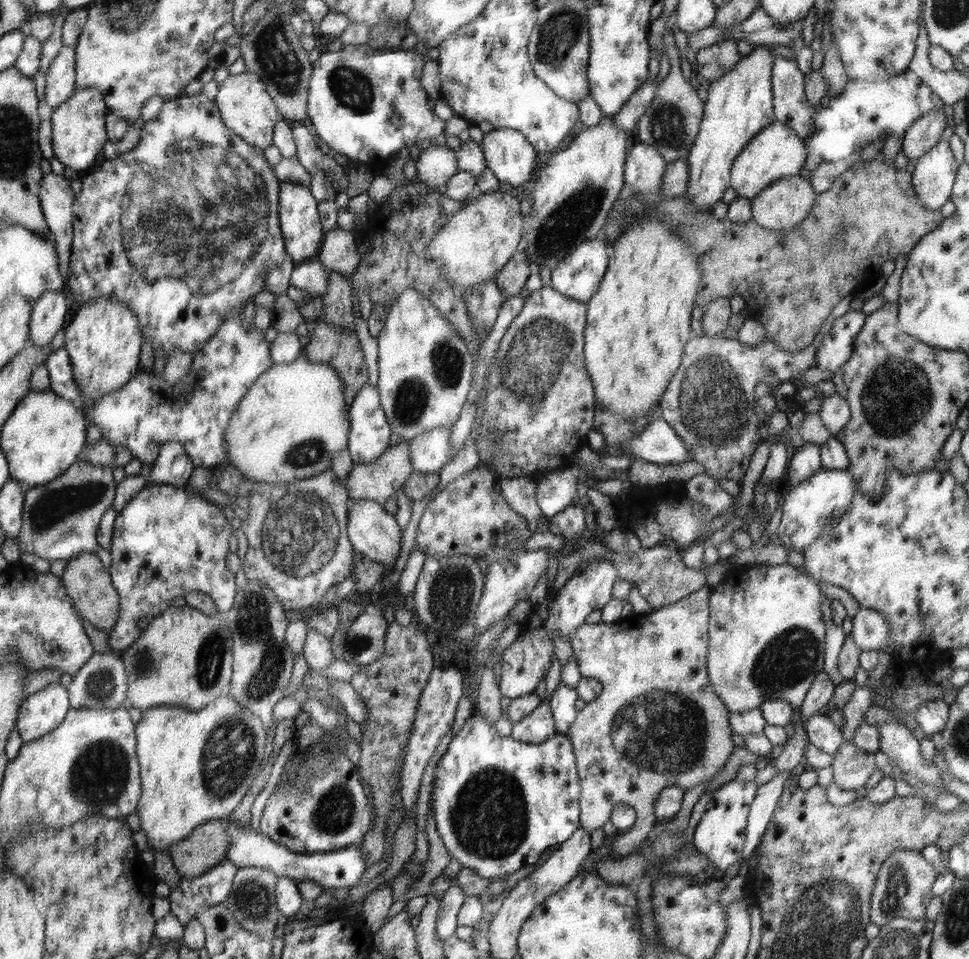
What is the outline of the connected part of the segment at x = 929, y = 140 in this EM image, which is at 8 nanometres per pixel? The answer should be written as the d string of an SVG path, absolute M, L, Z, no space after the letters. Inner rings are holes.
M943 109L930 112L905 132L901 150L908 158L910 168L942 140L942 133L947 127L947 117Z

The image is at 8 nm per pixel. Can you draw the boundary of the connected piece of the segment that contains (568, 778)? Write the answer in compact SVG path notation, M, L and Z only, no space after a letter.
M474 711L435 768L431 805L436 832L451 858L463 867L472 868L478 876L488 879L504 879L524 866L535 864L547 848L565 843L581 828L579 781L572 744L566 735L557 733L541 744L521 742L511 736L499 736L495 725Z

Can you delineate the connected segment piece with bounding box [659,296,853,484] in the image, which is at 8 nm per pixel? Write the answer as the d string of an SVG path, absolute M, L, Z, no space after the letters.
M846 296L846 300L842 300L842 304L838 304L838 308L834 308L834 316L830 316L830 320L826 320L826 328L822 328L822 332L818 333L818 340L813 340L812 344L809 347L801 348L799 351L788 352L786 349L781 349L774 341L765 339L758 346L750 346L746 344L742 344L738 339L726 339L723 336L713 336L710 338L709 336L702 335L701 337L694 336L689 342L688 346L685 347L684 358L681 360L681 366L677 370L677 374L672 377L670 384L668 386L668 390L662 395L661 402L659 403L660 412L662 418L676 431L676 434L684 441L684 444L687 446L687 450L690 450L690 455L692 455L692 461L694 463L698 463L698 465L702 465L704 467L704 473L706 475L711 476L713 479L730 479L734 482L740 484L742 483L742 478L744 478L744 474L746 474L746 468L748 468L748 462L750 462L750 458L752 458L752 454L754 454L754 450L756 450L756 446L758 446L758 442L760 442L760 426L758 426L758 416L756 416L756 412L754 412L754 408L756 408L756 402L754 402L754 388L756 388L757 384L761 382L765 382L765 378L767 378L767 374L769 372L773 372L773 377L777 380L777 382L783 383L787 382L794 376L794 374L803 374L810 367L815 364L815 356L818 347L821 346L823 337L828 333L834 320L840 316L843 316L850 309L850 303L853 300L852 296Z

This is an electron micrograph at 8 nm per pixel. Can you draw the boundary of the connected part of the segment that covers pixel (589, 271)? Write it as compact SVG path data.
M604 234L577 244L551 270L551 287L578 302L588 302L597 293L608 270L609 247Z

